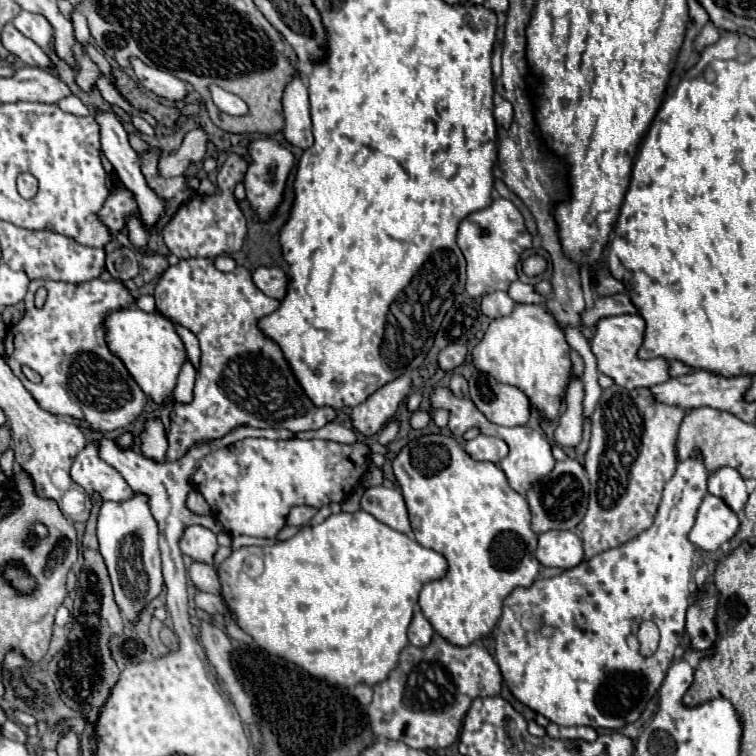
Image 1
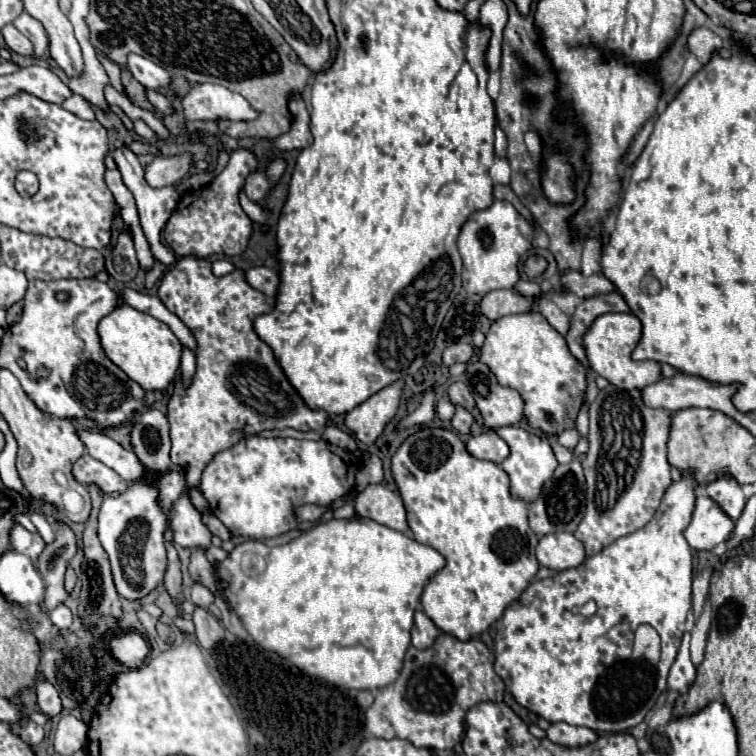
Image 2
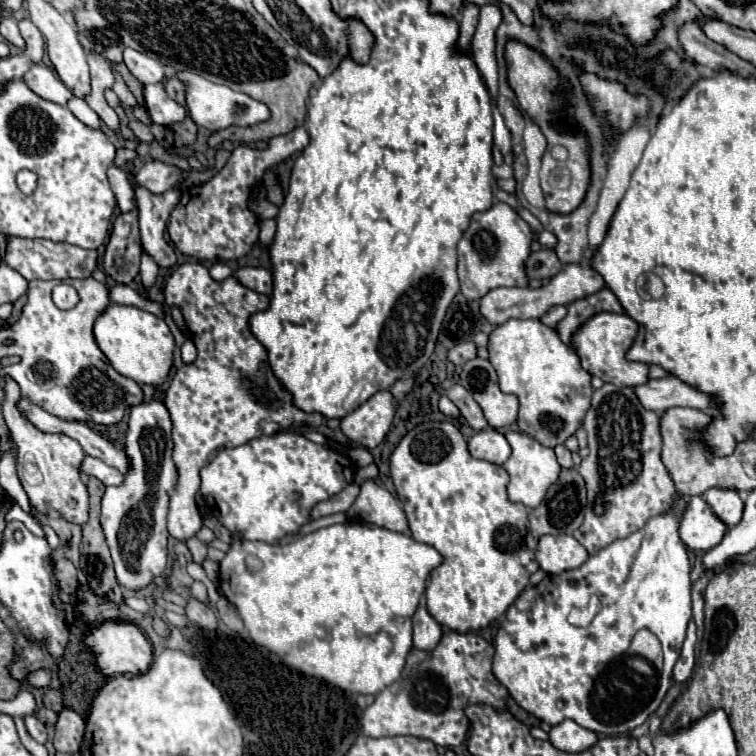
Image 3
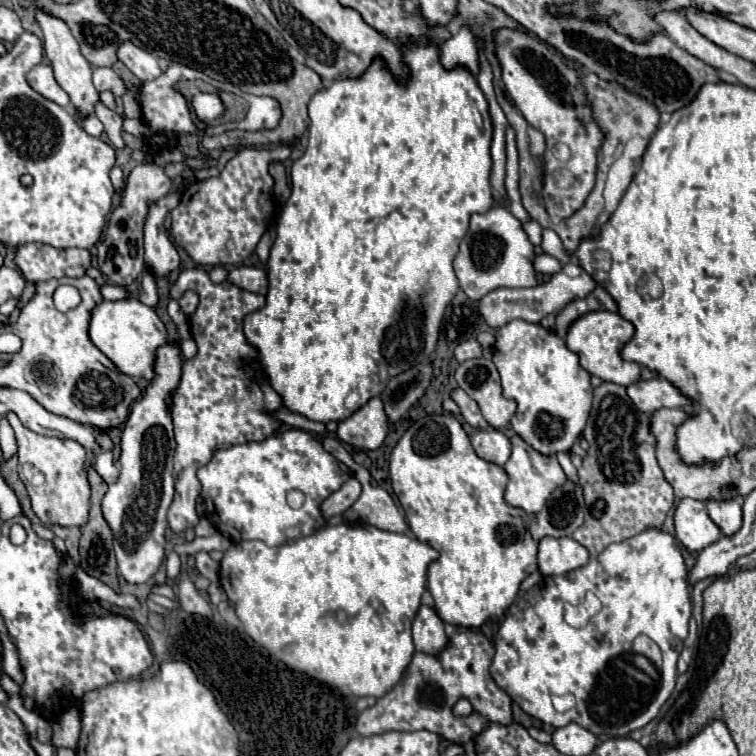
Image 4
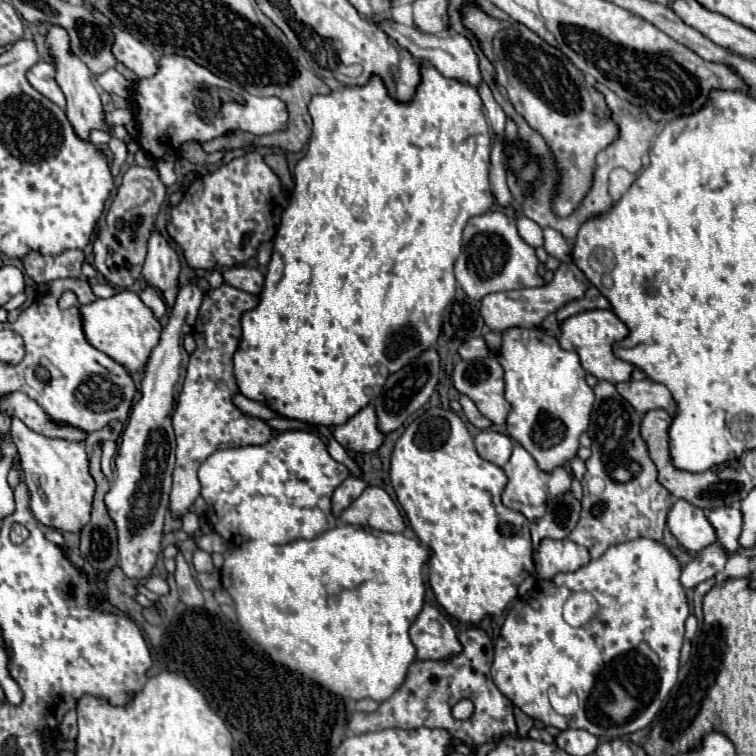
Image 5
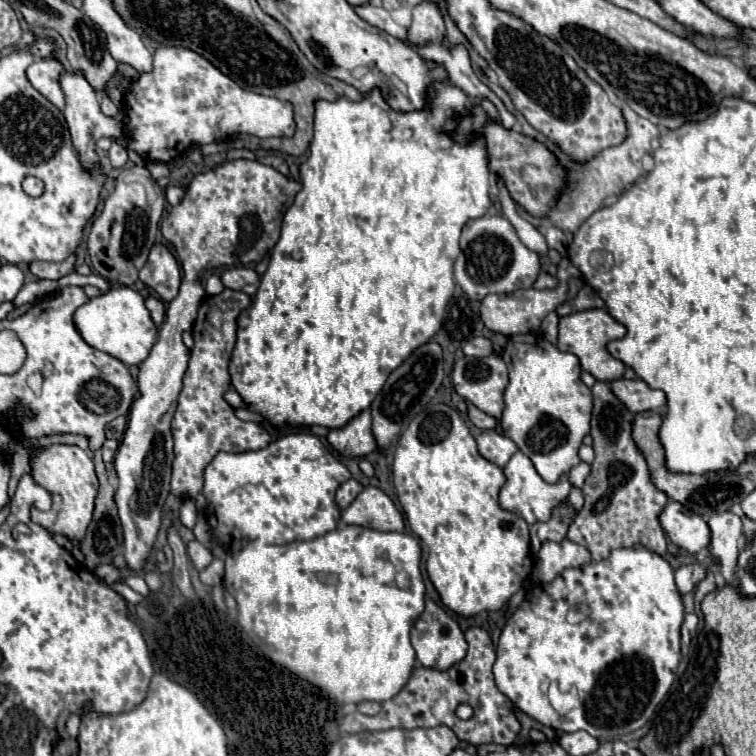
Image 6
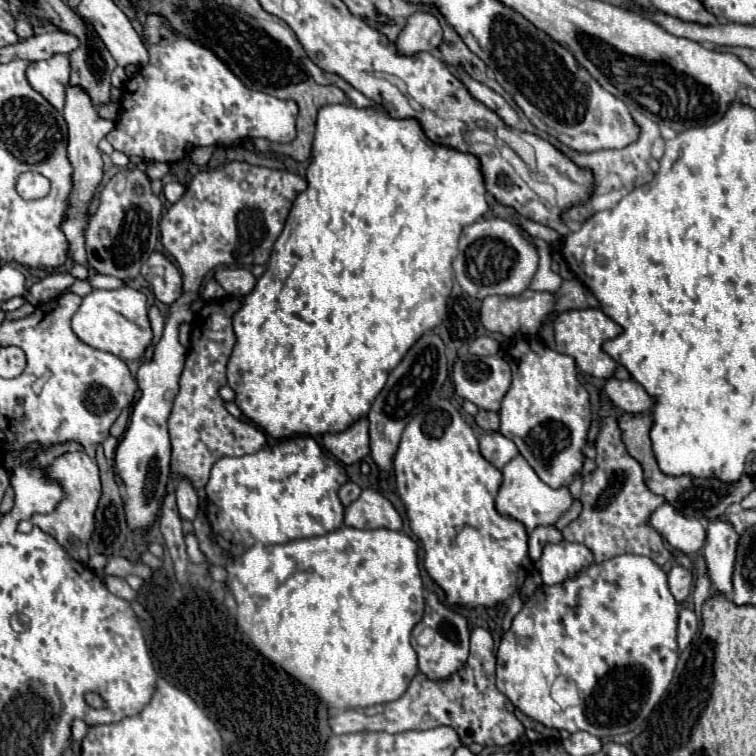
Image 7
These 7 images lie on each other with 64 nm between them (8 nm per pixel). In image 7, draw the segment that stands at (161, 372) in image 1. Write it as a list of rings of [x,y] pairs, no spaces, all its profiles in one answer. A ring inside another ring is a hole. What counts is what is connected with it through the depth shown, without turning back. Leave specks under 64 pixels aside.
[[[130,286],[116,290],[92,290],[88,296],[84,296],[82,306],[72,316],[72,330],[84,344],[96,350],[110,352],[126,362],[140,360],[144,358],[146,348],[152,344],[146,296]]]

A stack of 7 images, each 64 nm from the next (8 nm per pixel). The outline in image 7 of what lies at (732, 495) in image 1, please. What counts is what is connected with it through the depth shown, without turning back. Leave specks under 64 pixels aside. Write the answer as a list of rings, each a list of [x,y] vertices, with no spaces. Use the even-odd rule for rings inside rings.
[[[720,518],[708,522],[704,556],[706,556],[714,594],[732,596],[732,572],[734,572],[738,538],[740,536],[736,534],[730,522]]]

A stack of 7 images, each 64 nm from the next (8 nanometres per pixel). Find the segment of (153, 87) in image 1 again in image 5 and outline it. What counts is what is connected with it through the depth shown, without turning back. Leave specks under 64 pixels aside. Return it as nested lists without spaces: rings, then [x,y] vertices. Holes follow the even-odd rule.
[[[116,28],[112,30],[116,36],[116,42],[112,46],[112,54],[116,56],[116,60],[122,62],[126,68],[130,68],[138,78],[152,78],[158,72],[158,64],[150,54],[150,50],[128,32]]]

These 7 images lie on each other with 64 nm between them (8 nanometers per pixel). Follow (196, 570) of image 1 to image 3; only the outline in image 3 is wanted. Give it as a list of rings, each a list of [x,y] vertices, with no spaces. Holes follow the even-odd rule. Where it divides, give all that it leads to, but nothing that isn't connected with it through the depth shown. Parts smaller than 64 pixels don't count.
[[[190,538],[190,540],[186,542],[186,546],[188,546],[188,550],[190,550],[190,554],[192,554],[192,560],[194,560],[196,564],[202,564],[202,562],[206,560],[206,544],[204,544],[202,540]]]

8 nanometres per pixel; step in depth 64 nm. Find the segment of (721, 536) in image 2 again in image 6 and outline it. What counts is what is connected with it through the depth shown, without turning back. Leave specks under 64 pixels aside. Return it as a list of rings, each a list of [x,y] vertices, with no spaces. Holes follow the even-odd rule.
[[[668,502],[660,514],[660,524],[670,540],[690,554],[698,554],[710,544],[710,528],[706,520],[694,512],[688,514],[680,502]]]

